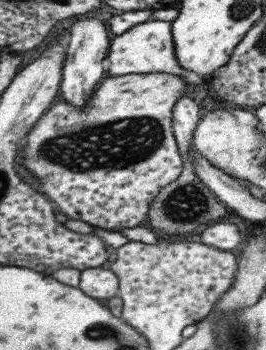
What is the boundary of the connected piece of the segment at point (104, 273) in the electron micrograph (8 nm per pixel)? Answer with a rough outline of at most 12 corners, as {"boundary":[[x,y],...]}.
{"boundary":[[102,267],[80,271],[78,288],[91,298],[118,295],[119,279]]}

